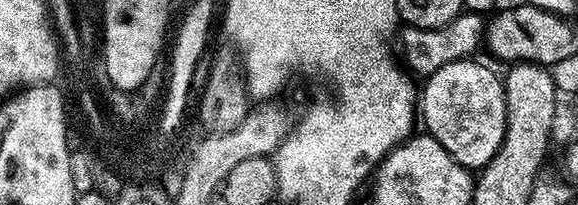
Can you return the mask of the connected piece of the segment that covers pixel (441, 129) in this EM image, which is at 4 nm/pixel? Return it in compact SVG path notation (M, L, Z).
M461 60L442 64L434 73L427 75L425 86L418 98L418 110L425 122L427 133L436 138L446 152L452 154L455 162L460 162L469 168L482 168L498 152L506 132L506 100L504 99L504 84L501 75L496 75L488 66L483 66L477 60Z

